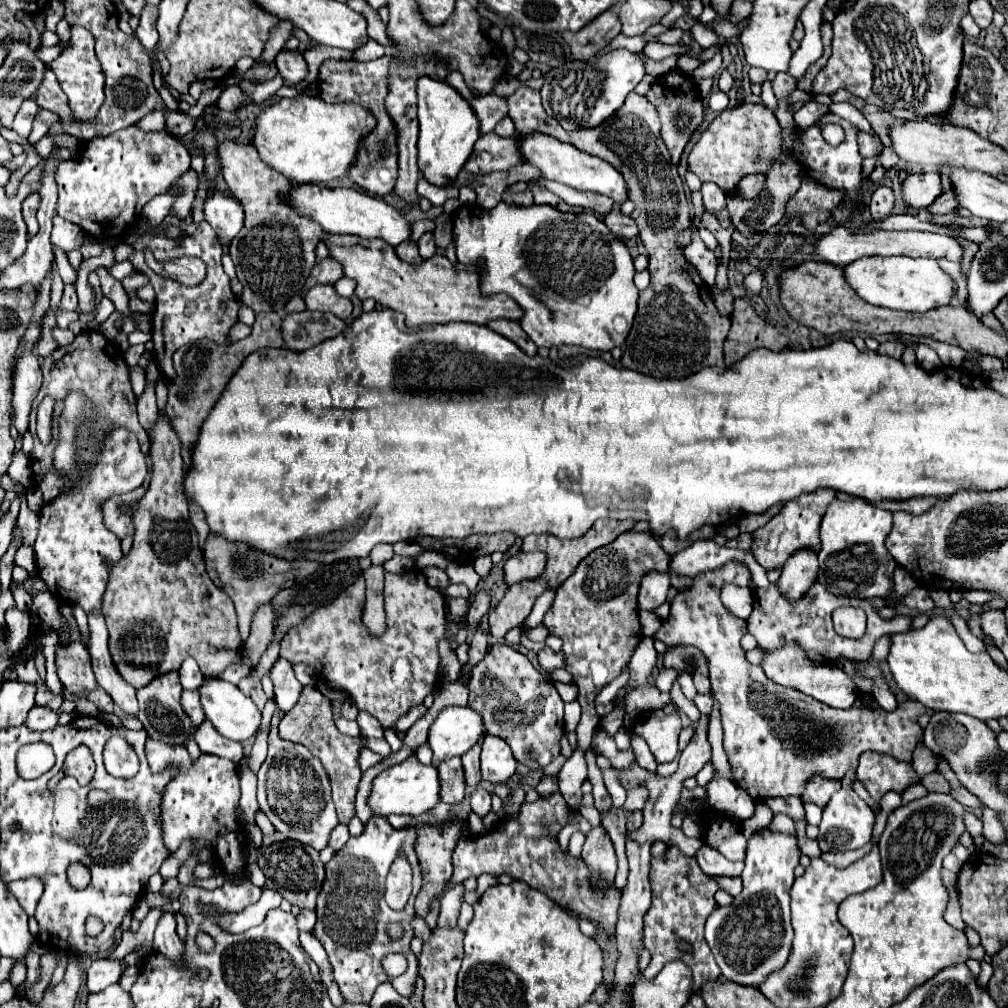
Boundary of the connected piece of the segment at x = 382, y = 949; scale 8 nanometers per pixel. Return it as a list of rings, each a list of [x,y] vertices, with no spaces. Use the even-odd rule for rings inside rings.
[[[370,818],[370,822],[364,826],[364,832],[362,836],[358,838],[350,838],[346,842],[346,846],[326,864],[326,880],[322,884],[322,890],[318,894],[318,900],[316,900],[316,914],[318,914],[318,922],[314,926],[314,936],[322,942],[322,946],[326,948],[328,952],[328,958],[330,958],[330,964],[332,964],[332,974],[334,974],[334,982],[338,984],[340,988],[340,994],[346,1002],[364,1002],[368,1004],[374,990],[382,984],[382,982],[392,982],[394,990],[400,992],[402,996],[406,998],[412,998],[414,994],[414,984],[416,984],[416,970],[418,970],[418,960],[416,956],[410,952],[410,942],[414,938],[414,930],[410,926],[412,922],[412,916],[414,916],[414,910],[412,910],[412,904],[414,904],[414,898],[416,894],[420,892],[420,886],[422,886],[422,874],[420,874],[420,866],[418,866],[418,860],[416,860],[416,852],[414,852],[414,842],[416,834],[412,834],[412,830],[408,828],[402,828],[402,830],[394,830],[386,818]],[[404,852],[412,870],[414,870],[414,898],[410,898],[410,904],[404,908],[404,910],[392,910],[386,906],[384,902],[384,880],[386,880],[386,874],[388,874],[388,868],[390,864],[396,860],[396,856]],[[390,922],[400,922],[404,928],[406,928],[406,934],[402,940],[390,940],[388,934],[386,934],[386,926]],[[388,952],[400,952],[400,954],[406,954],[408,958],[408,970],[400,976],[400,978],[394,978],[394,980],[388,980],[388,976],[384,974],[382,970],[382,956],[386,956]]]

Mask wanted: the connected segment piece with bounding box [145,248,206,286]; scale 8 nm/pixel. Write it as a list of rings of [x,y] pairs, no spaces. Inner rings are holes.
[[[150,249],[145,250],[145,259],[148,266],[157,274],[165,278],[174,278],[184,286],[198,286],[206,278],[206,264],[200,258],[182,256],[172,262],[157,262]]]

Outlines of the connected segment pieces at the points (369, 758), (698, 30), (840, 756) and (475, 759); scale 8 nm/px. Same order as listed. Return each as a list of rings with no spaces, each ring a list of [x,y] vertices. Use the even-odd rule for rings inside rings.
[[[362,750],[360,752],[360,768],[362,768],[362,772],[366,772],[368,768],[374,766],[374,764],[378,764],[380,760],[382,760],[382,756],[378,756],[378,754],[374,754],[372,750]]]
[[[696,22],[696,26],[692,28],[692,34],[694,34],[694,40],[702,48],[710,48],[710,46],[714,46],[718,42],[718,36],[712,30],[708,30],[704,24],[700,24],[700,22]]]
[[[728,562],[718,570],[698,574],[686,590],[674,596],[670,604],[670,616],[666,618],[666,622],[662,622],[662,626],[654,634],[654,640],[662,640],[664,644],[692,644],[700,648],[700,652],[708,658],[714,698],[720,702],[720,712],[722,712],[724,750],[732,766],[732,772],[736,776],[736,784],[748,790],[748,794],[752,794],[756,802],[762,802],[772,796],[782,796],[782,798],[800,796],[804,792],[808,778],[812,776],[842,780],[850,768],[858,766],[860,754],[868,750],[878,754],[890,754],[896,760],[910,762],[916,744],[922,740],[922,728],[918,726],[916,720],[918,716],[928,712],[920,702],[904,700],[898,704],[896,710],[886,712],[884,708],[876,706],[876,702],[870,696],[860,692],[852,708],[836,710],[836,708],[824,706],[822,702],[816,702],[814,698],[808,698],[806,694],[796,694],[796,690],[776,686],[776,682],[766,678],[760,666],[752,666],[746,660],[744,656],[746,652],[740,646],[740,638],[748,632],[746,622],[734,616],[722,604],[720,590],[724,584],[748,586],[750,580],[752,578],[748,574],[748,568],[740,566],[738,562]]]
[[[474,746],[468,754],[462,756],[464,762],[464,774],[466,774],[466,782],[468,784],[478,784],[480,778],[480,748]]]

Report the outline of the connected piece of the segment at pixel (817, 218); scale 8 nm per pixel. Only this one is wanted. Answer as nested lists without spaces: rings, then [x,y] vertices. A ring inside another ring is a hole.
[[[804,176],[798,194],[788,202],[786,216],[798,214],[804,226],[814,232],[820,222],[824,222],[830,212],[844,200],[842,190],[832,190],[816,182],[812,176]]]

